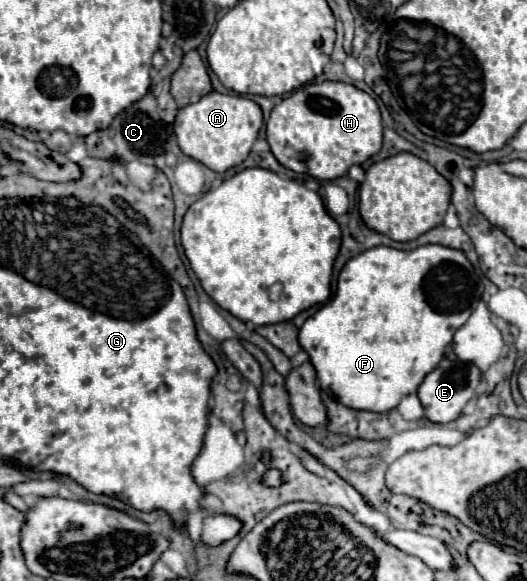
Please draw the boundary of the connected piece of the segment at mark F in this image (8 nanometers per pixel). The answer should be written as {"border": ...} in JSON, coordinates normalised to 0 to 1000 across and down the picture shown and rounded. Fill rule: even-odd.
{"border":[[[803,422],[787,432],[708,425],[655,453],[632,515],[575,556],[567,590],[590,614],[609,670],[632,673],[666,704],[742,707],[761,694],[761,683],[787,676],[806,645],[833,628],[860,573],[882,559],[913,508],[917,491],[871,429],[841,422]]]}

